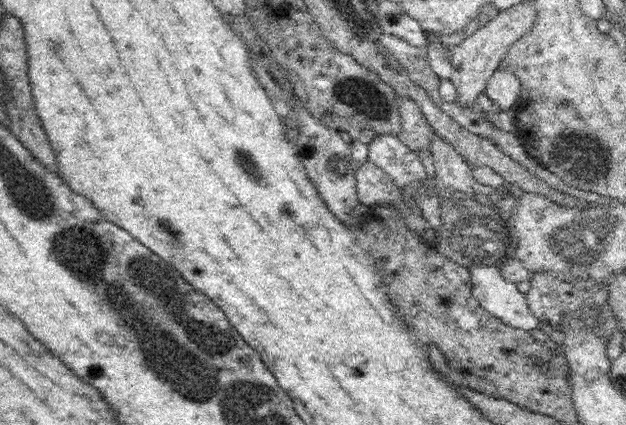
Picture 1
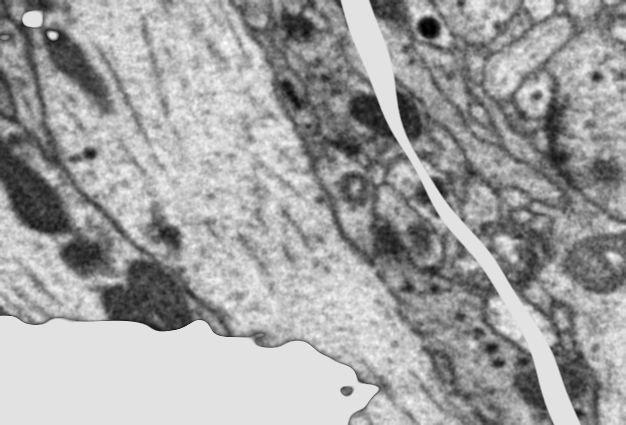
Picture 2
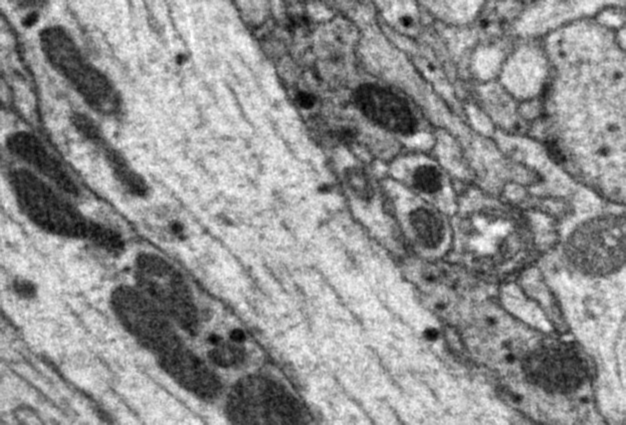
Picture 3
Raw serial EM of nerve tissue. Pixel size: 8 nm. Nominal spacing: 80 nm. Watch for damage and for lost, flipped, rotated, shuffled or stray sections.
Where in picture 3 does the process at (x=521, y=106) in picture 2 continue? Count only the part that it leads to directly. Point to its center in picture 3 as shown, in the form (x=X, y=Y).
(x=524, y=73)

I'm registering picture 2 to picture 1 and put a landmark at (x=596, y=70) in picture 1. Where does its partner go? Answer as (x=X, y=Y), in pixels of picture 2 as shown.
(x=622, y=90)

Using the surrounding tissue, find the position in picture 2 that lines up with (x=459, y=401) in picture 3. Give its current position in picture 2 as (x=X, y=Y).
(x=449, y=416)

